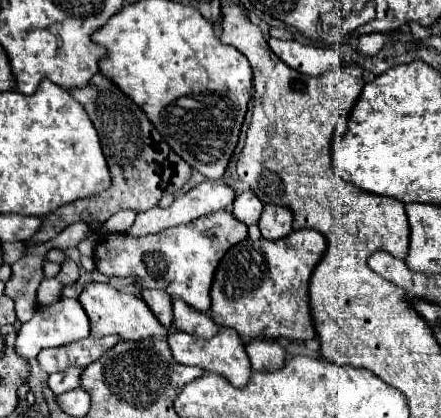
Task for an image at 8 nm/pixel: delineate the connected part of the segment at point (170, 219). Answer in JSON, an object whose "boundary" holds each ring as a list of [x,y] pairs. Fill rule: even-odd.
{"boundary":[[[203,181],[199,183],[197,187],[193,187],[191,191],[183,193],[181,197],[177,197],[173,201],[173,205],[169,207],[153,207],[149,211],[143,211],[137,215],[133,227],[129,229],[131,235],[147,235],[147,233],[155,233],[155,231],[163,231],[163,229],[169,229],[169,227],[175,227],[175,225],[181,225],[181,223],[189,223],[201,215],[207,215],[207,213],[213,213],[213,211],[219,211],[219,209],[227,209],[235,199],[235,193],[231,187],[223,185],[221,181]]]}

